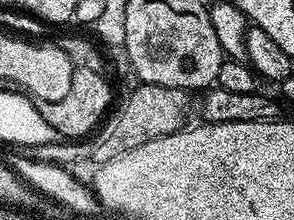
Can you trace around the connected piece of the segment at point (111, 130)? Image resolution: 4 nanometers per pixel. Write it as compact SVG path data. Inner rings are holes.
M142 82L136 85L136 88L124 98L123 105L119 109L116 107L94 133L90 141L91 152L87 148L80 150L81 159L87 160L91 156L92 165L98 166L118 156L124 156L129 150L137 150L137 146L145 146L145 142L153 142L153 138L165 138L174 132L184 131L188 123L188 93L184 89Z

